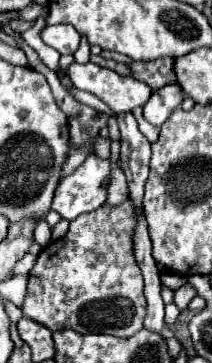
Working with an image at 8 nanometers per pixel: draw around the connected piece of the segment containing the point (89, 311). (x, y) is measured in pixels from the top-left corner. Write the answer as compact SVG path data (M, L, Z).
M132 200L118 206L104 204L98 210L78 216L70 222L70 230L64 238L50 242L38 256L36 266L30 272L28 294L22 306L24 316L44 324L48 330L70 328L80 334L112 334L128 338L142 330L146 298L144 280L132 252L132 228L136 226L136 216L132 216Z

